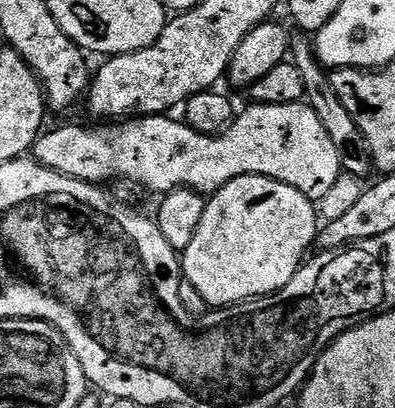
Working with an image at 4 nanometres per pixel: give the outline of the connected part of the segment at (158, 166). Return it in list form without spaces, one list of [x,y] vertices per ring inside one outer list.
[[[306,102],[284,106],[251,103],[249,107],[247,112],[239,111],[230,121],[229,127],[217,135],[198,133],[181,119],[169,120],[171,117],[166,114],[130,118],[121,126],[98,126],[102,128],[66,124],[51,132],[43,131],[34,144],[32,156],[39,164],[56,170],[61,176],[94,185],[101,185],[104,182],[102,180],[126,179],[150,192],[158,192],[157,194],[165,194],[177,188],[191,188],[194,192],[213,194],[241,176],[267,176],[300,190],[300,194],[310,200],[322,201],[328,190],[336,185],[343,171],[340,154],[336,154],[336,145],[332,138],[328,138],[328,130],[324,130],[314,109]]]

